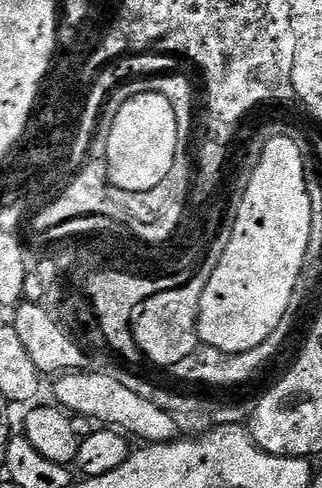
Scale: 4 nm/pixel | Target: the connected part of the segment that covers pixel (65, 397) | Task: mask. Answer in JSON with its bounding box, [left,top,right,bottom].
[54,371,179,445]

